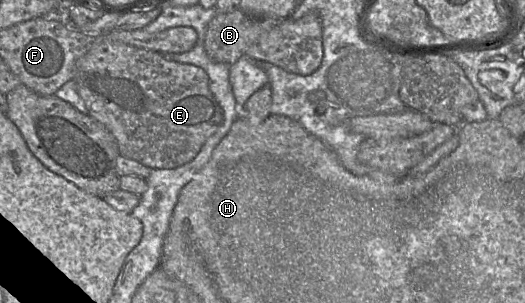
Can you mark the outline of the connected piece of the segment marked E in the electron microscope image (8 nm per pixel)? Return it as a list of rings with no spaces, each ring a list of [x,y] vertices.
[[[104,35],[95,37],[91,48],[77,61],[75,76],[72,80],[75,80],[77,83],[78,94],[83,99],[88,109],[88,114],[97,122],[101,123],[115,138],[120,155],[138,161],[152,170],[174,169],[192,161],[200,152],[207,139],[217,131],[223,120],[221,105],[209,90],[209,77],[202,68],[166,59],[166,57],[158,51],[138,48],[121,42],[108,40],[104,38]]]

